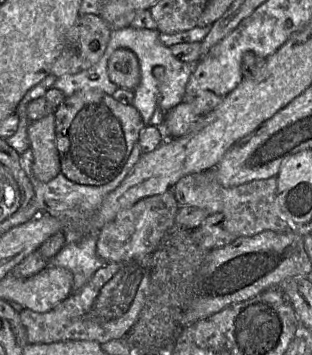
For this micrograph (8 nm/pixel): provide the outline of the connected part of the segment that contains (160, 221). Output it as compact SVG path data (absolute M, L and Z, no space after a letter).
M169 189L164 193L145 197L132 207L120 211L98 232L98 256L105 264L110 264L151 254L165 234L175 226L175 217L179 207L173 189Z

